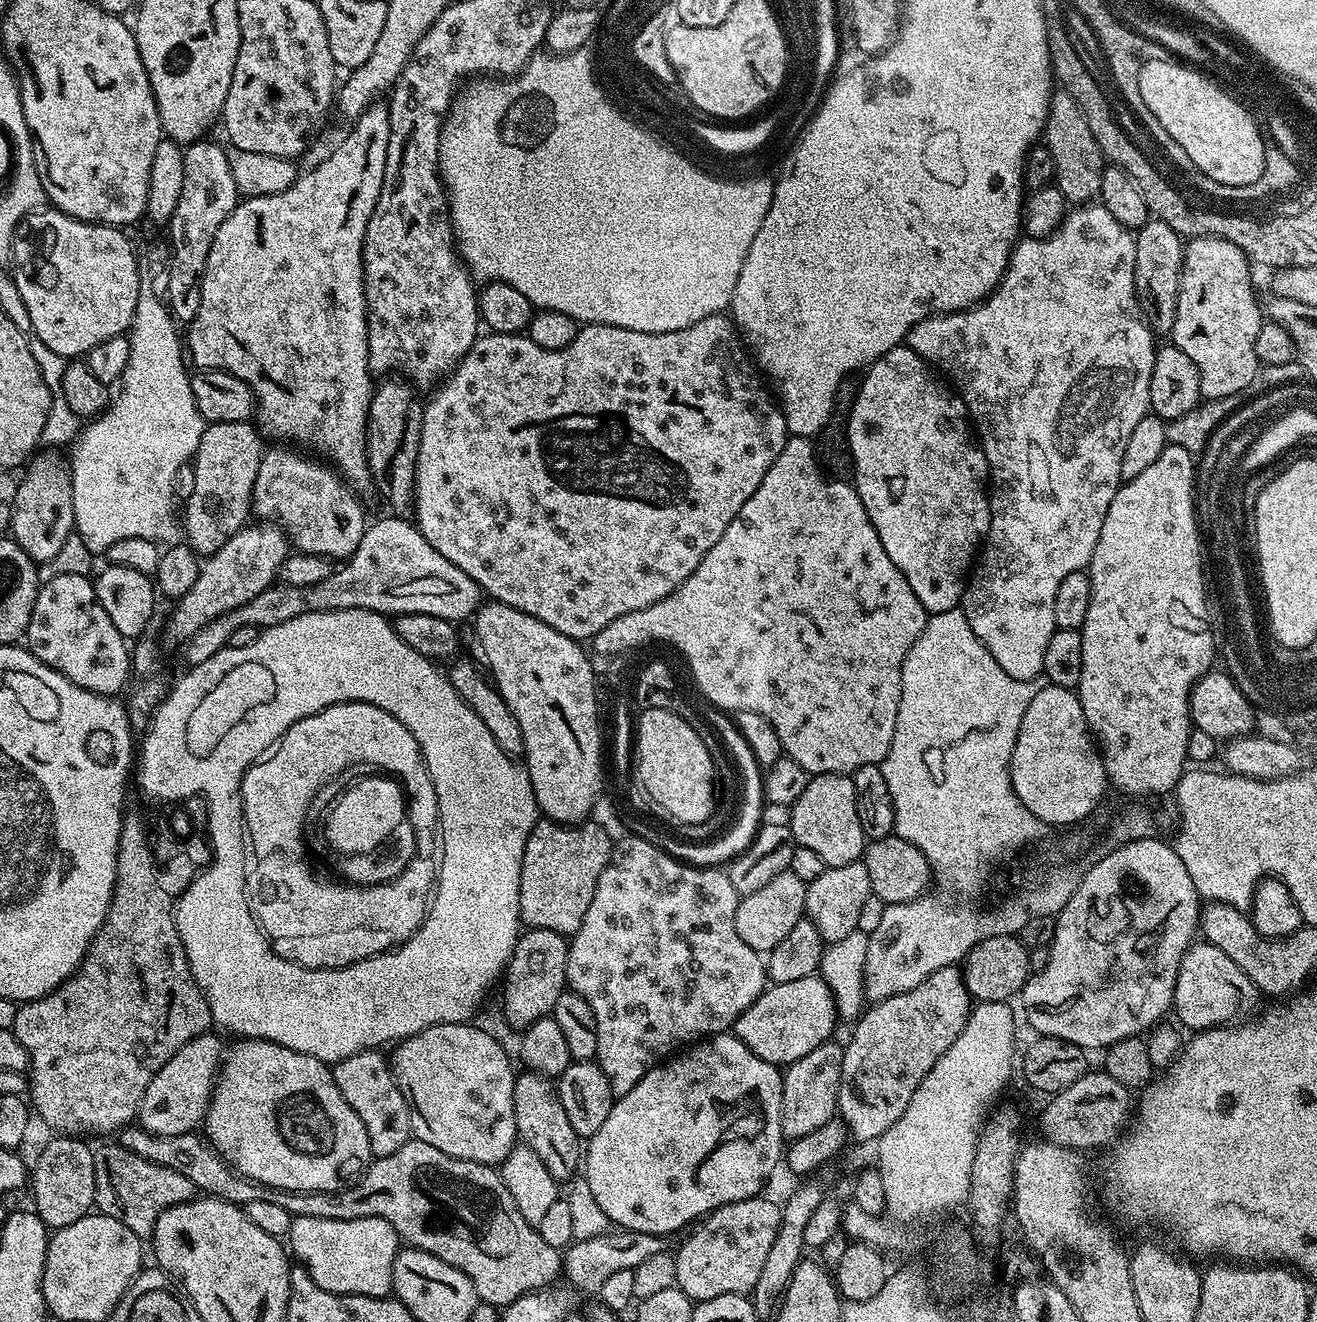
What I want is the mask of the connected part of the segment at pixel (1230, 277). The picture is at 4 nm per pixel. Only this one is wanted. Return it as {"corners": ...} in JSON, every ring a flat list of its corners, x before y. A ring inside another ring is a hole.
{"corners":[[1194,236,1184,245,1184,265,1180,275,1180,289,1176,295,1176,313,1170,340,1178,350,1182,350,1182,354,1190,357,1194,366,1198,366,1200,395,1204,400,1244,393,1261,366,1254,350,1254,341,1258,338,1262,323,1262,304,1256,301,1256,292,1252,289,1251,270,1248,255,1229,240]]}

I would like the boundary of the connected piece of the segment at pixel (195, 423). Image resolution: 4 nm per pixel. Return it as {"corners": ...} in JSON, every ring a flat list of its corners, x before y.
{"corners":[[162,240,150,245,144,252,143,250,137,257,139,262,139,286,138,286,138,302,135,303,134,318,131,319,131,326,127,333,130,342,130,354,127,355,126,370,123,371,118,384,120,392,115,393,113,402,104,409,104,411,96,419,89,421,77,435,72,450,72,460,70,456,71,474,71,497,74,501,75,522,73,524,76,536,80,538,85,548,98,555,104,554,109,547,116,542,130,538,138,537,148,539,162,546,179,544,182,540,182,528,172,517,172,507,176,504,176,475,180,472,180,467,187,465,189,461,195,457,198,450,198,442,202,442,202,434,204,433,206,422,202,418,202,414,198,410,198,406,194,402,194,390,192,389,192,378,189,369,184,369,184,360,186,364,186,352,182,347,182,332,179,332,177,321,174,319,165,301,161,298,167,293,167,285,170,282,170,270,172,269,172,252,171,245]]}

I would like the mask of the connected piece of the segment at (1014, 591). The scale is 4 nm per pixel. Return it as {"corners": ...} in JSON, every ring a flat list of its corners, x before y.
{"corners":[[1100,202,1073,207,1054,235,1041,240,1024,238,1017,243,1012,249,1012,257,1008,259,1008,268,1004,271,1000,284,983,302,965,308,962,312,927,316,908,331,906,347,928,361,937,373,947,377,951,387,964,399,978,443,986,454,992,517,978,563,964,590,962,610,970,622,970,630,974,630,986,650,990,650,994,662,998,662,998,666,1002,666,1002,670,1006,670,1010,678,1035,680,1043,673,1046,642,1050,642,1057,630,1054,622,1054,593,1058,591,1058,585,1062,583,1062,578,1066,578,1066,574,1085,571,1092,560,1094,546,1098,546,1098,534,1102,534,1102,522,1106,522,1106,510,1110,510,1110,502,1114,502,1114,494,1122,483,1122,460,1126,444,1138,422,1150,412,1150,374,1154,374,1158,344,1157,341,1152,341,1154,333,1144,319,1140,297,1136,295,1135,245,1135,235,1118,222]]}

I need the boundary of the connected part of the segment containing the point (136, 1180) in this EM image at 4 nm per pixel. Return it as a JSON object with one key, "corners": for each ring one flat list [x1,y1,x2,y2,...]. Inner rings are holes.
{"corners":[[112,1142,101,1149,98,1154,110,1176,110,1182,120,1206,119,1219,128,1230,141,1240,151,1239,157,1219,164,1210,172,1205,184,1204,195,1197,195,1185,172,1168,158,1166,133,1152,127,1151,118,1142]]}

